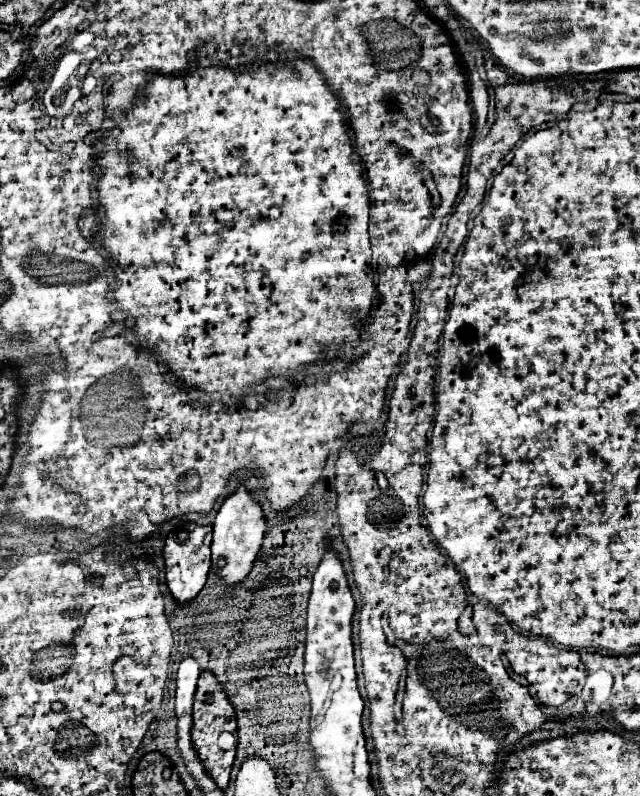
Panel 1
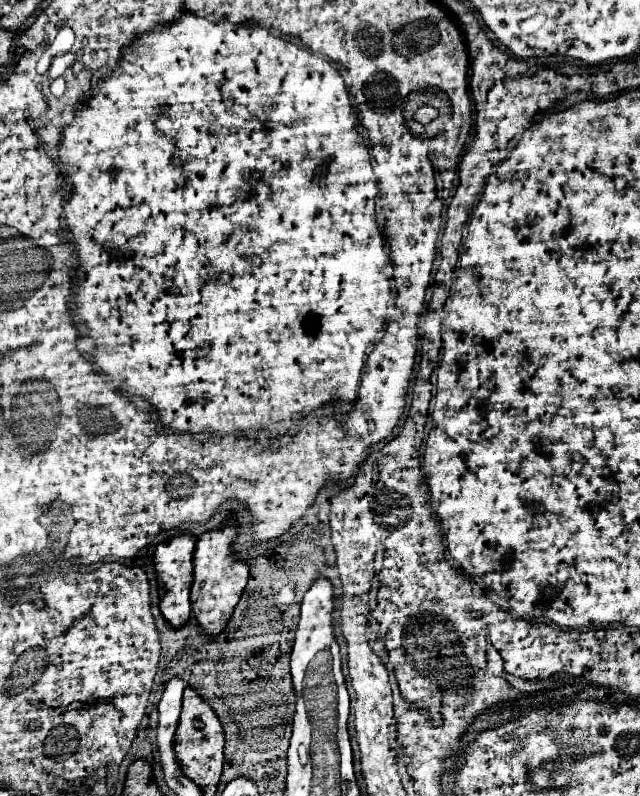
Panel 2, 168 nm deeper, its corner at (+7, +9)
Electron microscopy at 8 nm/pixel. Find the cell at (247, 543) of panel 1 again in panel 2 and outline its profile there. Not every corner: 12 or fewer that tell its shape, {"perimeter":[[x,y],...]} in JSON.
{"perimeter":[[233,519],[193,553],[191,609],[203,633],[225,631],[249,579],[235,561]]}

